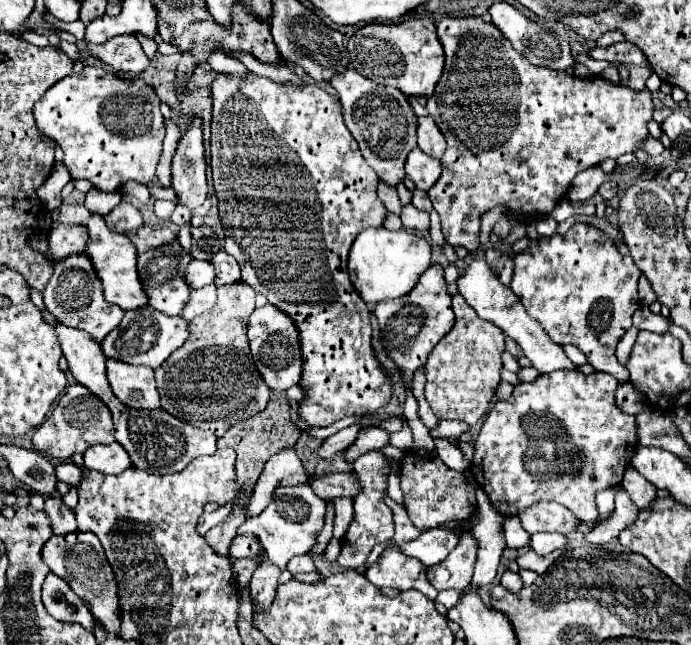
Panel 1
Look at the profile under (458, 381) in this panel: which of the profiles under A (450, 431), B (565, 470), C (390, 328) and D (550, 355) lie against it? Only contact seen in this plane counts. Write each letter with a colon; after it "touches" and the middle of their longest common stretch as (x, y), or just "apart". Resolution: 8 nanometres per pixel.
A: touches (456, 420)
B: touches (489, 407)
C: touches (445, 335)
D: touches (479, 315)

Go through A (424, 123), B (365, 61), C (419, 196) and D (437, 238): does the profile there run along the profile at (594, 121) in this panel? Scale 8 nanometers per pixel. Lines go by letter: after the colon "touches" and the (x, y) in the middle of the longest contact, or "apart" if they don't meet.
A: touches (441, 132)
B: touches (443, 59)
C: touches (430, 199)
D: touches (440, 224)

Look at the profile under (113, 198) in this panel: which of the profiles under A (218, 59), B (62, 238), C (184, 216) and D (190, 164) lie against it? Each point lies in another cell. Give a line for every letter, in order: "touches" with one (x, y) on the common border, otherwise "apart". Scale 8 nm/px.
A: apart
B: apart
C: apart
D: apart

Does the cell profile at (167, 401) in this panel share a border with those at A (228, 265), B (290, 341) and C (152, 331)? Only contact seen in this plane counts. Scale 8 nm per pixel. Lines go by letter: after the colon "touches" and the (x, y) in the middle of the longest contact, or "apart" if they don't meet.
A: touches (229, 284)
B: touches (252, 356)
C: touches (178, 348)

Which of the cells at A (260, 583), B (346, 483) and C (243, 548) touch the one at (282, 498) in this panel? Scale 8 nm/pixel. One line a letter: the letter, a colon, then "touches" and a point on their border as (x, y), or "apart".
A: touches (272, 563)
B: touches (315, 493)
C: touches (257, 540)

